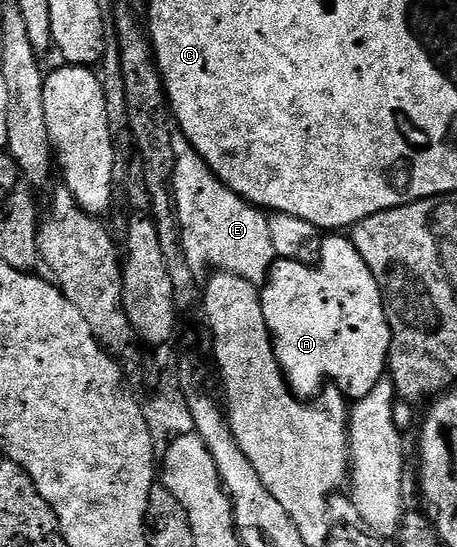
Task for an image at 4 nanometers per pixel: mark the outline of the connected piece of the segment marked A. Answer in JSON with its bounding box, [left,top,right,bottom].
[261,236,391,400]

